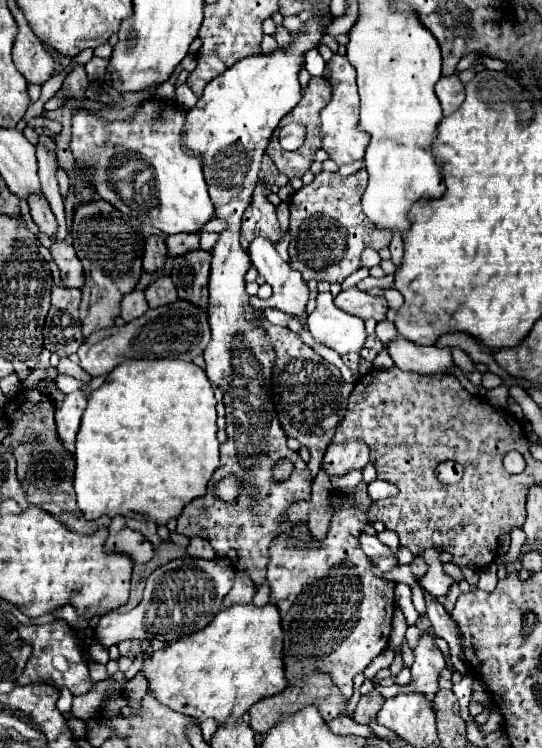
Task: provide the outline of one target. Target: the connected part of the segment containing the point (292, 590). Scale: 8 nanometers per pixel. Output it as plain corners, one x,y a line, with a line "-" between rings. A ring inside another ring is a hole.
361,481
353,497
343,497
345,505
333,513
329,533
323,541
313,545
301,545
299,539
277,537
271,545
271,561
267,567
267,581
271,585
271,603
281,613
281,625
285,633
283,641
283,665
287,685
299,681
313,671
327,673
333,683
341,689
347,701
353,695
353,677
361,673
389,643
391,619
395,611
395,583
381,579
373,573
373,567
367,563
367,555
359,547
359,533
367,523
365,511
374,502
367,494
367,485
-
355,501
357,506
351,505

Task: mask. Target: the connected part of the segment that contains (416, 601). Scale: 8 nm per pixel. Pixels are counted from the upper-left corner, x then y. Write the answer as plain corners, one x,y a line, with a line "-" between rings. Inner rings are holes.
415,584
413,587
411,587
412,590
412,602
415,607
415,609
418,611
419,614
423,614
426,611
426,605
425,605
425,598
422,593
422,589
420,584

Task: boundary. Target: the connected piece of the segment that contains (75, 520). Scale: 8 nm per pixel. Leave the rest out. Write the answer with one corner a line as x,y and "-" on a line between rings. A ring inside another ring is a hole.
25,389
17,395
15,401
11,401
5,407
5,417
9,419
9,425
15,427
15,431
3,439
5,447
15,447
13,455
17,459
17,477
25,491
25,497
29,505
35,505
47,513
51,513
57,521
61,521
67,529
91,535
97,529
109,527
111,519
101,517
97,521
87,521
83,513
77,507
75,501
75,491
73,491
73,471
75,471
75,461
73,457
63,449
57,429
55,429
55,419
53,419
55,407
47,395
43,395
37,389
-
25,447
37,447
37,451
25,451

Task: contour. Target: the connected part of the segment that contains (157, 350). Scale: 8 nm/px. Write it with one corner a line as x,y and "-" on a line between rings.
175,301
167,307
149,309
145,315
133,319
131,323
111,329
95,331
77,351
79,367
87,371
91,377
99,377
111,373
113,367
121,365
127,359
181,359
193,361
193,357
201,355
211,341
207,313
195,307
189,301

